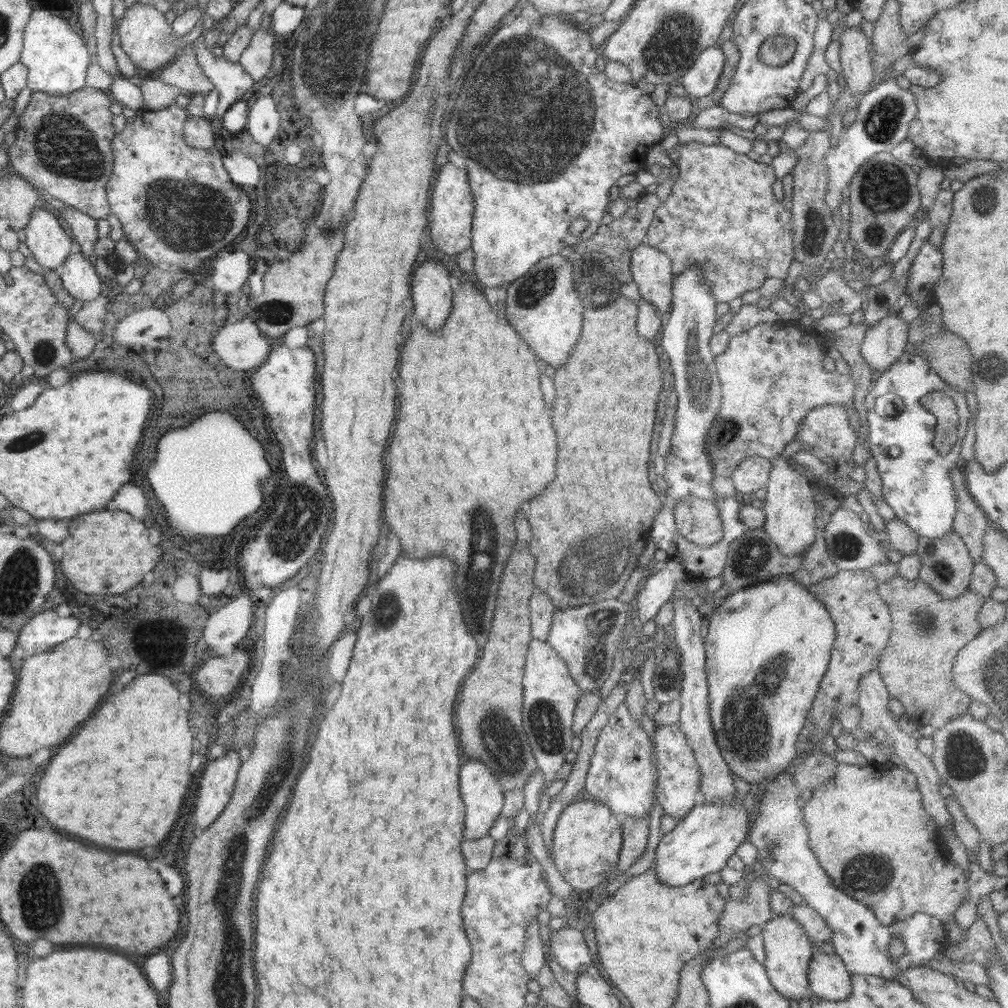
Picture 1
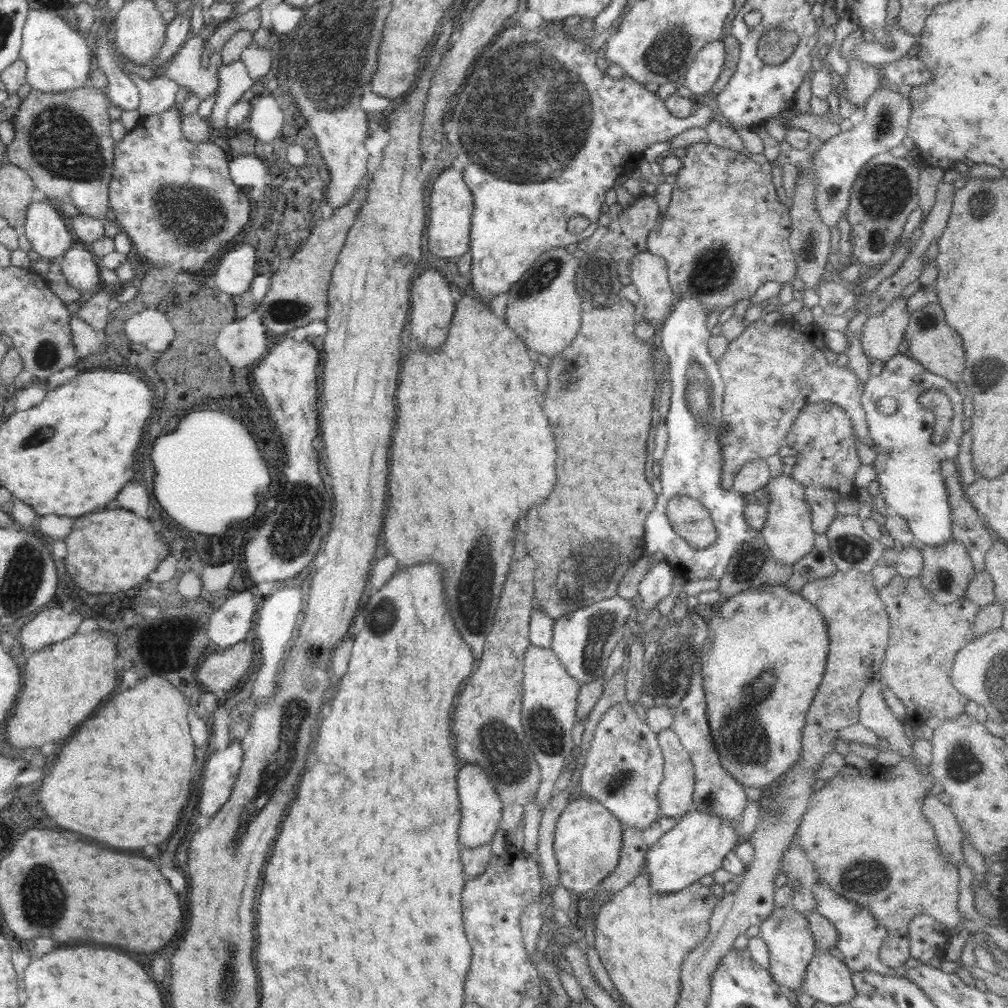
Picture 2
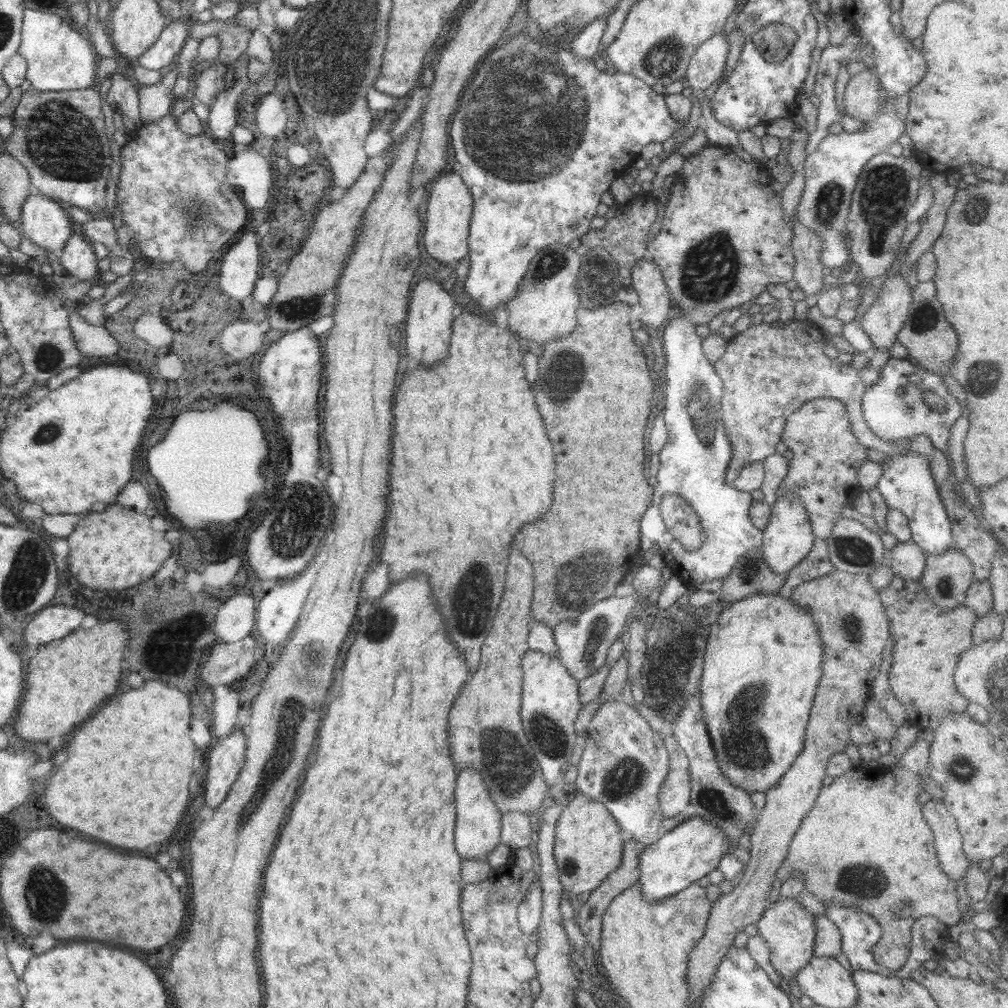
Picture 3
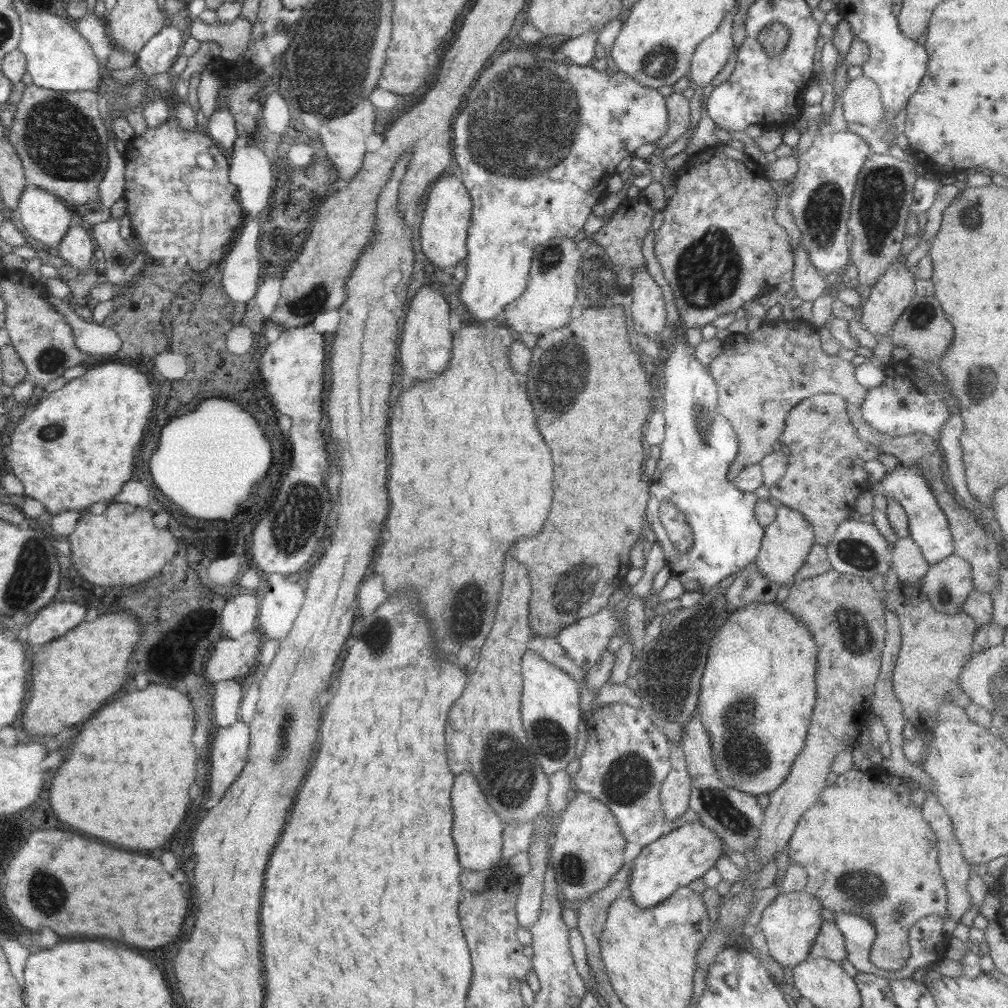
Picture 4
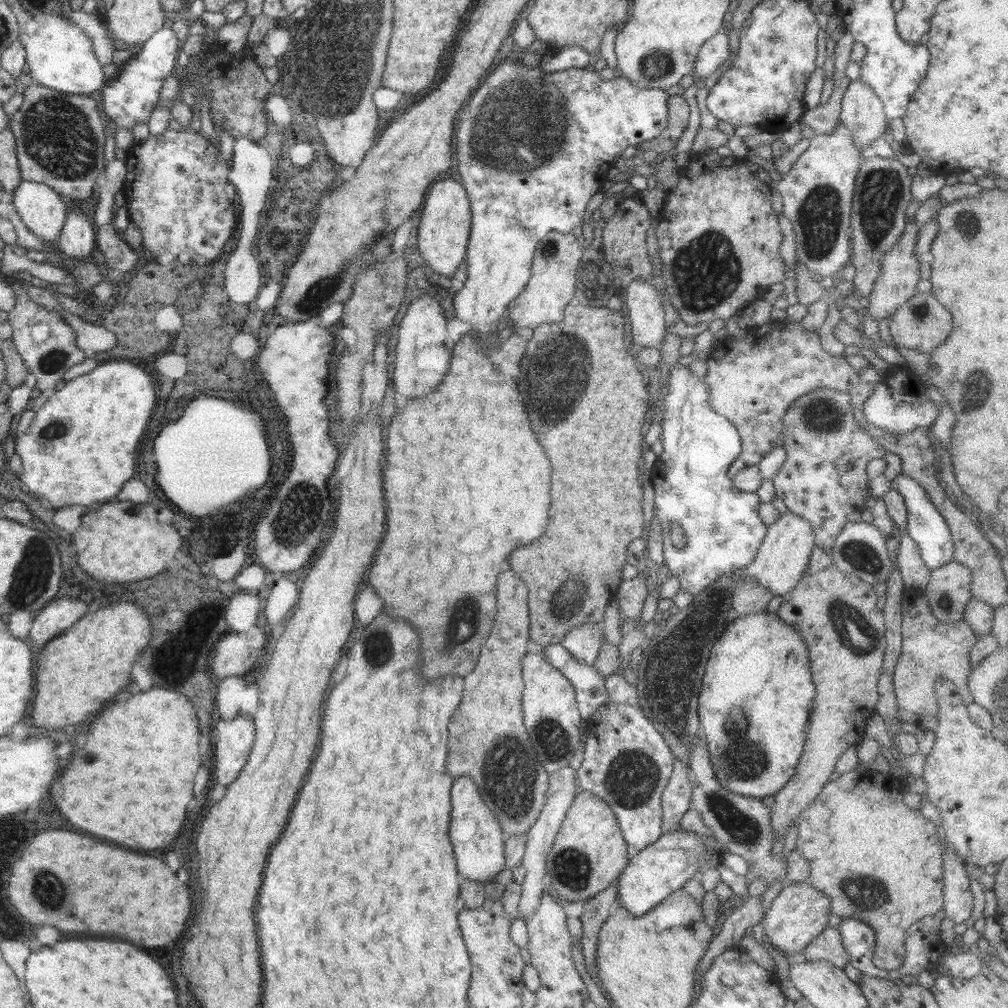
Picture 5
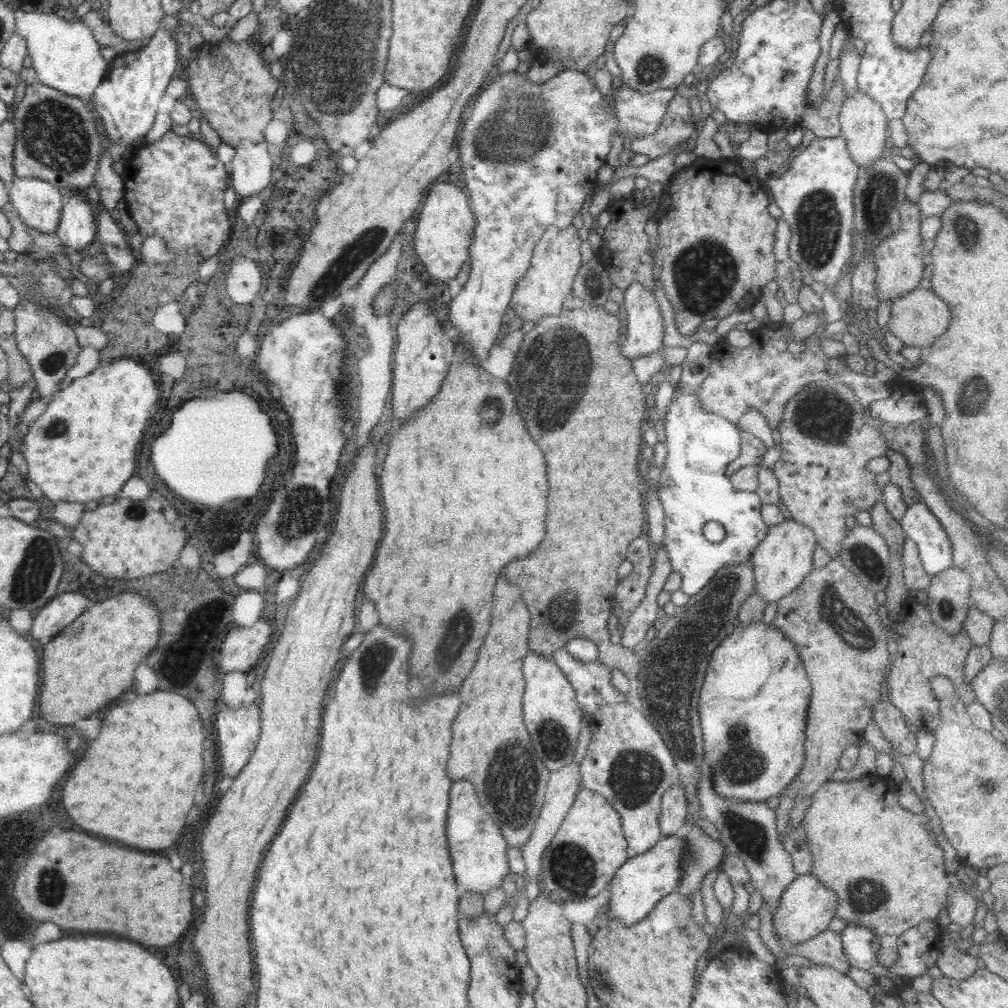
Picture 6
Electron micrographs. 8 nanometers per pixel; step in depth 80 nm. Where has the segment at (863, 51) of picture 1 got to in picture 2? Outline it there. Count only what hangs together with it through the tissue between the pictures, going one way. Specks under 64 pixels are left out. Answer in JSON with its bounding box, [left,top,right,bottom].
[842,59,883,111]

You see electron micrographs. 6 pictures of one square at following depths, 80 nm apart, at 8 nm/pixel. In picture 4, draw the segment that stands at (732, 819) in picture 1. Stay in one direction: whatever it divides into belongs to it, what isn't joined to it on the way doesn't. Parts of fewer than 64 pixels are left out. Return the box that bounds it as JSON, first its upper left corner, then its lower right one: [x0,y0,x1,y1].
[627,819,727,909]

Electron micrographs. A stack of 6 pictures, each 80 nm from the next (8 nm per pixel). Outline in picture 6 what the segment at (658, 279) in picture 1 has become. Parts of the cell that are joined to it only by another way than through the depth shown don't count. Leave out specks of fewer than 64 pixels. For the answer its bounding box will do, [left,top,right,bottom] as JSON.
[619,283,664,360]

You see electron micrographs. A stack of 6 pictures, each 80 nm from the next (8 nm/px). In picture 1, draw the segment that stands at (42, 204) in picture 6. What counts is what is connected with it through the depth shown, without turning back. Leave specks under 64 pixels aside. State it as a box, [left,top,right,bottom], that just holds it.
[25,209,75,270]

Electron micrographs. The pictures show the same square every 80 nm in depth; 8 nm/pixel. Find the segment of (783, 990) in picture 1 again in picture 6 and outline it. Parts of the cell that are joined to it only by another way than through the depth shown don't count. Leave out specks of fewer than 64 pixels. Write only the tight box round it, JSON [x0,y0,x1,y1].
[774,872,838,945]

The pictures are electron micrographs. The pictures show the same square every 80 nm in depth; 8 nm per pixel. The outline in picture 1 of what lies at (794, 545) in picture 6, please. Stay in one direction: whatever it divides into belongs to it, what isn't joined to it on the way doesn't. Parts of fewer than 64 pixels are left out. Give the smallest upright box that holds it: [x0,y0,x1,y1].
[765,455,817,555]

